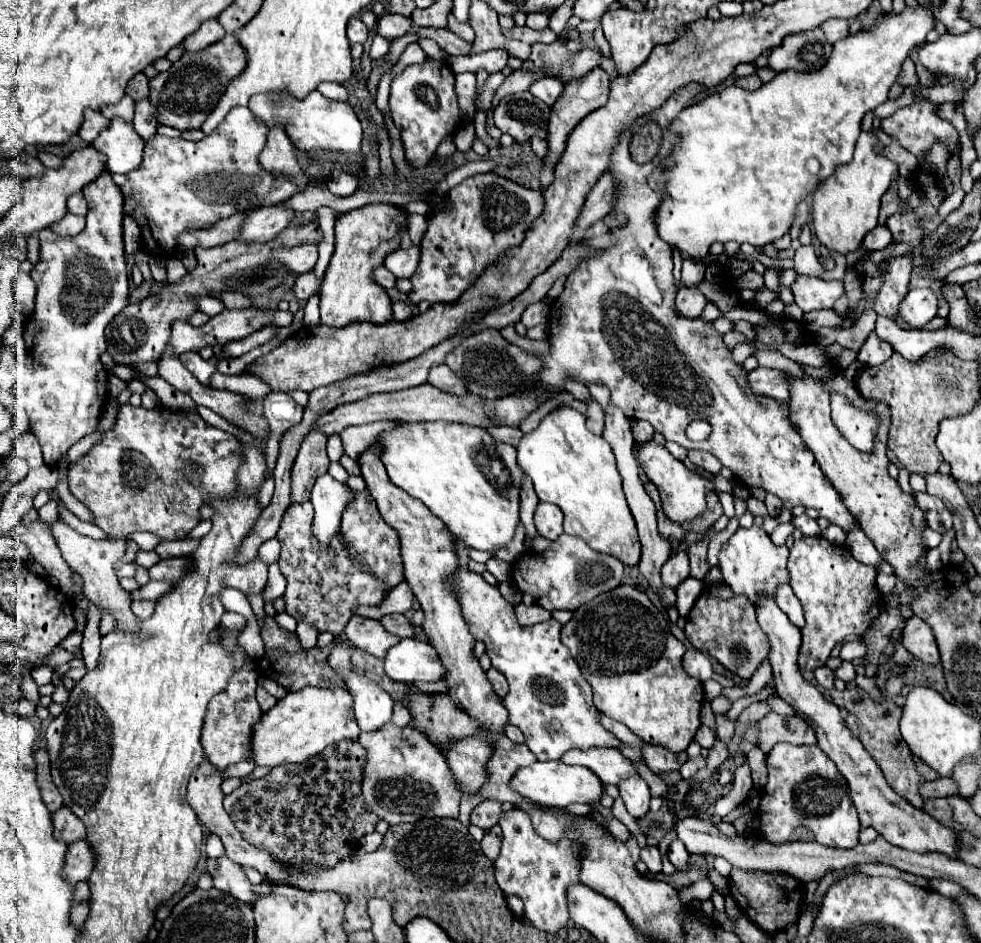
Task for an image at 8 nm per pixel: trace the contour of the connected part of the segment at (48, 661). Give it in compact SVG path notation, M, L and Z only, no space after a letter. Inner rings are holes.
M57 646L51 655L49 657L45 657L43 661L39 662L39 665L48 665L51 668L55 668L57 666L60 666L62 664L67 664L69 661L75 658L81 658L82 657L82 652L77 651L75 653L70 653L63 649L60 646Z

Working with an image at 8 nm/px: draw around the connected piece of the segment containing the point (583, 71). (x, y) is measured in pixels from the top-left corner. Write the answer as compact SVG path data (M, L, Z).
M559 35L555 43L551 45L533 45L531 57L523 61L523 69L547 69L563 83L569 83L577 77L587 75L591 69L595 69L601 61L599 51L595 49L581 49L581 51L569 51L567 49L567 37Z

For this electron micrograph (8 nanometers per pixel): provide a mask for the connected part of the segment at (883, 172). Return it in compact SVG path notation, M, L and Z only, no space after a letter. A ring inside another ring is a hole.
M861 131L853 161L837 165L833 175L827 177L813 195L813 229L817 239L827 245L827 249L843 255L855 251L863 241L863 235L877 227L881 197L897 179L897 163L885 155L885 145L879 141L875 131Z

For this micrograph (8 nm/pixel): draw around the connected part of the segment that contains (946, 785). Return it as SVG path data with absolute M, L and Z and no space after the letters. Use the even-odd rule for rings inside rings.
M935 779L929 783L921 785L921 795L925 797L951 797L951 795L959 795L957 783L951 779Z

